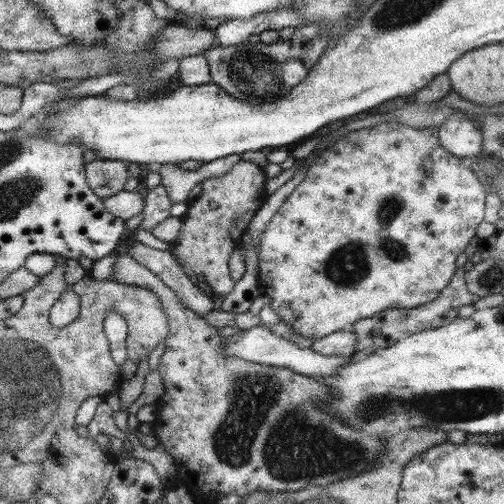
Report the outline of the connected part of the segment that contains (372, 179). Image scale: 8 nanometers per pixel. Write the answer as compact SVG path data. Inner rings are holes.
M398 121L362 124L356 130L330 143L310 166L304 180L283 202L261 234L259 277L261 294L270 297L270 306L280 318L282 316L282 322L291 326L295 333L314 342L323 336L345 330L364 318L372 318L388 308L412 309L427 305L428 302L435 301L450 284L450 278L454 274L454 262L460 256L460 252L464 252L470 246L470 242L476 236L478 224L482 224L484 220L486 190L485 184L480 184L480 180L476 178L476 170L471 163L464 162L444 150L438 133L438 126L416 128Z

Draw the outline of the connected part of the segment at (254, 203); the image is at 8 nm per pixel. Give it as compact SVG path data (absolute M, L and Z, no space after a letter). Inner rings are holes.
M240 160L230 172L220 178L210 177L202 182L201 193L188 204L186 212L180 217L181 228L175 241L169 246L169 251L181 269L192 275L208 276L210 288L214 291L217 301L228 296L235 288L235 279L231 277L230 260L242 244L244 233L256 211L267 199L266 173L264 168ZM222 262L224 262L224 280L222 280Z

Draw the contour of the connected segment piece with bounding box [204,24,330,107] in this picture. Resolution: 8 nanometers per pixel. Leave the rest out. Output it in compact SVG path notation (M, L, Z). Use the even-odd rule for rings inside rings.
M308 24L298 27L289 41L281 40L274 44L245 41L228 48L216 46L204 52L204 59L208 61L211 83L222 87L236 99L259 107L287 97L300 82L306 80L311 68L325 52L326 44L330 44L330 31Z

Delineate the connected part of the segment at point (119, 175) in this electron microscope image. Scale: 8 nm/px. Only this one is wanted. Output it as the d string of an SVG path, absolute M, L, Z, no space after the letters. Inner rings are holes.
M94 160L88 163L87 182L100 198L105 199L125 190L128 168L124 161Z

